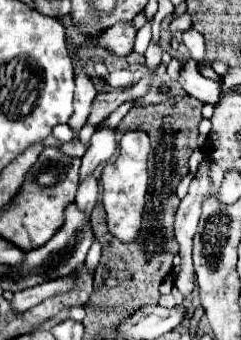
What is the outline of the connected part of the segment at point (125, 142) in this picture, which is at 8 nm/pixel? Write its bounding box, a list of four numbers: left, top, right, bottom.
[102,131,150,243]

